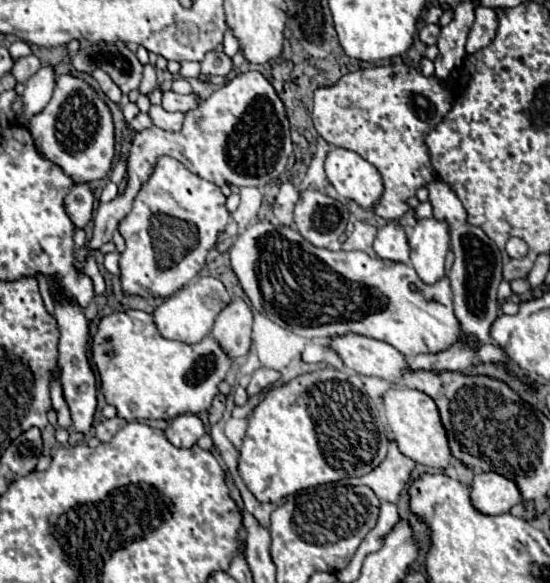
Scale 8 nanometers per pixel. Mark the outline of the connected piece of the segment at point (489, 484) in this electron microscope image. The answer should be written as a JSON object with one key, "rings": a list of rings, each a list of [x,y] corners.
{"rings":[[[498,472],[476,474],[470,484],[470,494],[476,510],[484,514],[504,514],[522,502],[520,488],[514,484],[514,480]]]}

